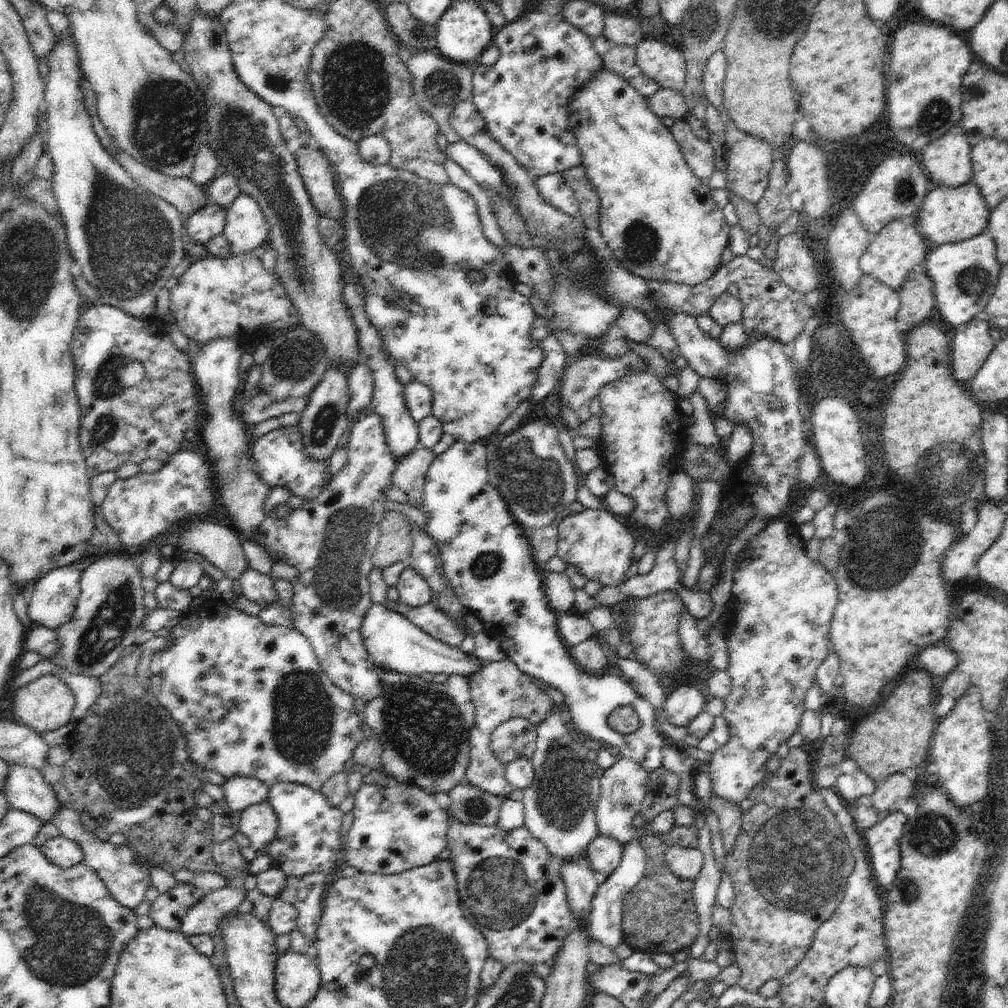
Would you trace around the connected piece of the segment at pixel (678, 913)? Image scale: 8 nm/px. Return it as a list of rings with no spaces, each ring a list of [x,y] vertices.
[[[695,824],[689,828],[675,826],[667,834],[645,834],[641,836],[639,844],[641,850],[645,852],[647,860],[653,858],[657,860],[655,864],[649,864],[643,878],[639,880],[641,886],[633,886],[629,894],[623,898],[623,944],[631,948],[631,952],[643,952],[643,954],[669,954],[675,958],[685,956],[689,948],[697,942],[699,936],[699,918],[697,918],[697,908],[695,908],[695,898],[693,898],[693,880],[681,880],[677,874],[671,870],[665,870],[665,864],[661,862],[667,850],[679,852],[679,850],[695,850],[699,842],[699,834],[695,830]]]

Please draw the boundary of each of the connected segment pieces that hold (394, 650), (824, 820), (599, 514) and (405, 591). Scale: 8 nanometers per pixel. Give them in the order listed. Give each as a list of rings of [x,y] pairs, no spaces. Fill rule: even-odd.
[[[371,606],[367,610],[367,616],[361,622],[361,640],[365,652],[371,656],[375,668],[383,672],[397,672],[401,676],[435,676],[435,674],[447,674],[447,676],[473,676],[479,668],[483,668],[487,662],[481,662],[479,658],[469,658],[463,650],[449,648],[435,640],[433,636],[427,636],[421,628],[413,626],[403,614],[391,612],[381,606]]]
[[[791,748],[789,754],[779,760],[775,774],[771,774],[767,782],[763,782],[751,796],[753,806],[743,812],[743,822],[735,844],[731,852],[725,854],[723,872],[727,872],[735,896],[729,908],[731,928],[727,938],[735,952],[735,964],[741,970],[737,984],[747,990],[747,994],[755,994],[765,982],[781,982],[783,976],[797,968],[803,956],[807,956],[817,928],[841,904],[847,878],[855,866],[847,836],[841,830],[841,824],[837,824],[835,814],[815,790],[811,770],[813,768],[807,764],[807,754],[801,748]]]
[[[581,510],[573,516],[567,516],[557,528],[557,558],[567,566],[579,568],[589,580],[601,584],[601,588],[617,588],[625,584],[625,572],[631,566],[635,540],[629,532],[629,526],[623,518],[613,516],[607,510]]]
[[[409,566],[401,572],[395,588],[399,592],[399,602],[405,604],[405,610],[407,608],[421,608],[421,606],[429,604],[431,596],[433,596],[427,580]]]

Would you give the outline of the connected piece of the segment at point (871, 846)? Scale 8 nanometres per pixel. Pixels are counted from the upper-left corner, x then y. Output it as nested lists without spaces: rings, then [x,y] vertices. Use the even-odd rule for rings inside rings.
[[[893,812],[885,816],[881,822],[877,822],[875,826],[871,826],[869,830],[861,832],[861,838],[865,840],[867,846],[873,878],[879,890],[881,886],[889,888],[901,868],[899,840],[903,836],[901,830],[907,820],[909,816],[905,816],[903,812]]]

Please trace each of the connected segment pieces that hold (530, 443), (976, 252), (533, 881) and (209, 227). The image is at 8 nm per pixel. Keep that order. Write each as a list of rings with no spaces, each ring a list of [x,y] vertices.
[[[547,418],[543,420],[535,420],[529,424],[521,424],[519,430],[513,430],[511,434],[507,434],[499,444],[497,444],[497,458],[503,458],[503,468],[497,472],[497,480],[495,488],[501,494],[501,498],[505,500],[509,512],[513,514],[513,520],[517,522],[517,526],[523,528],[523,532],[529,536],[529,532],[537,532],[545,526],[551,526],[555,518],[565,516],[567,506],[571,506],[577,500],[577,490],[583,486],[583,476],[579,474],[575,462],[567,460],[561,442],[557,440],[557,430],[553,426],[547,426]]]
[[[979,234],[975,238],[969,238],[965,242],[957,244],[941,244],[941,246],[929,246],[925,250],[923,260],[923,272],[933,280],[933,290],[937,298],[937,310],[945,322],[949,322],[953,328],[959,324],[969,324],[971,318],[985,310],[991,294],[995,292],[995,284],[1001,272],[1001,264],[997,260],[997,246],[995,240],[987,234]]]
[[[447,812],[447,816],[449,816],[449,828],[447,828],[447,850],[449,850],[449,856],[447,856],[447,860],[449,860],[451,870],[453,870],[453,874],[455,874],[457,896],[459,896],[459,908],[461,908],[463,916],[469,920],[471,926],[475,926],[475,928],[485,936],[489,958],[493,958],[493,960],[497,960],[499,964],[503,964],[503,970],[507,970],[507,966],[511,966],[511,964],[523,962],[523,964],[529,964],[529,968],[531,968],[539,978],[545,980],[545,978],[551,974],[553,960],[555,960],[559,948],[563,946],[565,936],[567,936],[567,934],[573,930],[573,926],[575,926],[575,916],[573,916],[571,908],[567,906],[567,888],[565,888],[563,876],[561,876],[561,864],[563,864],[563,862],[561,862],[557,856],[551,856],[551,854],[547,852],[547,848],[543,846],[543,842],[537,840],[535,836],[531,836],[531,832],[529,832],[525,826],[521,826],[521,828],[517,828],[517,830],[511,830],[511,832],[505,832],[505,830],[501,830],[499,826],[485,828],[485,826],[479,826],[479,824],[463,824],[461,820],[453,818],[449,812]]]
[[[209,204],[187,218],[187,238],[189,244],[205,246],[209,240],[219,236],[225,228],[227,212],[221,206]]]

